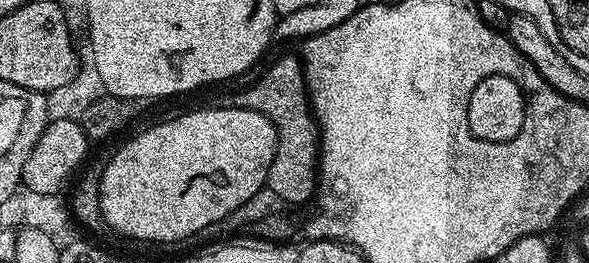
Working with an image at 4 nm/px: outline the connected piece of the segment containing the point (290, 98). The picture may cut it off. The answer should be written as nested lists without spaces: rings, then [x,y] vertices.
[[[297,57],[278,58],[247,90],[239,92],[232,98],[233,105],[245,110],[255,110],[264,116],[276,128],[278,133],[278,147],[274,153],[274,159],[270,165],[270,171],[266,177],[266,186],[276,196],[280,196],[283,203],[306,202],[315,197],[316,187],[320,181],[320,131],[314,116],[314,111],[310,108],[310,96],[306,92],[306,77],[302,75],[302,64]]]

